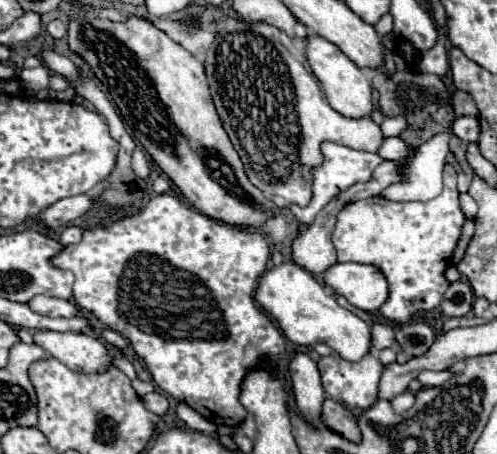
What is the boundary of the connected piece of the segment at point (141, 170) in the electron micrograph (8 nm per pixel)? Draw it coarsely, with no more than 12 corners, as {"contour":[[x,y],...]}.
{"contour":[[140,147],[132,153],[132,169],[138,177],[148,177],[148,161]]}

